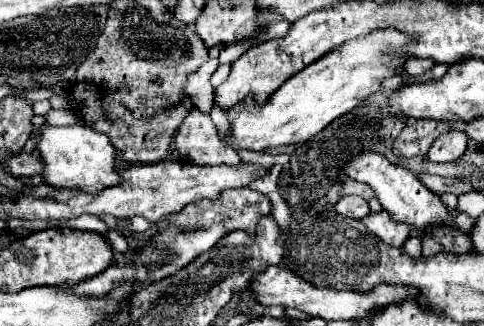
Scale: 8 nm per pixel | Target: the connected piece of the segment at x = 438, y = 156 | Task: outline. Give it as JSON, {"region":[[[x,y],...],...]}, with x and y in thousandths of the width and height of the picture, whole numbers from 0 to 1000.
{"region":[[[942,393],[926,399],[926,411],[909,411],[893,454],[884,460],[884,485],[893,497],[938,497],[946,491],[963,460],[967,417]]]}

